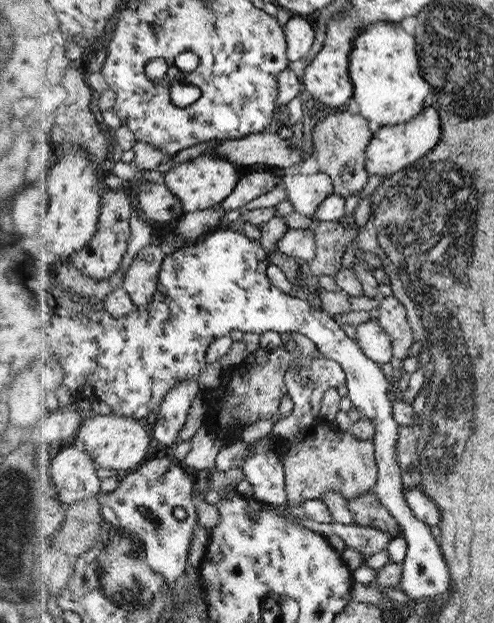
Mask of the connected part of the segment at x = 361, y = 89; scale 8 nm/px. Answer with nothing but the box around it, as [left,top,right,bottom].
[349,23,436,131]

